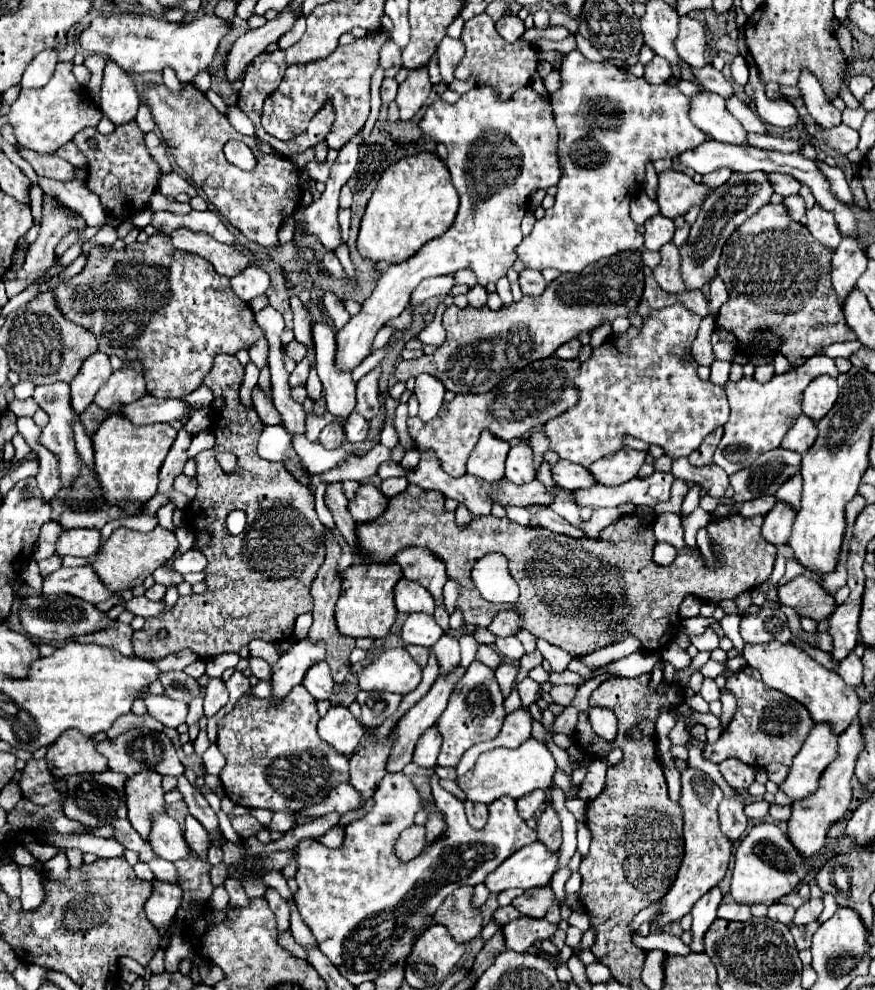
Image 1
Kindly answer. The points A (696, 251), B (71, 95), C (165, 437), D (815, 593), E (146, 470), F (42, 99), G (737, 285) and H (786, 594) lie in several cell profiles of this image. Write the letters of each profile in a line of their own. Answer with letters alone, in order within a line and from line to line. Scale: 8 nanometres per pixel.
A
B F
C E
D H
G

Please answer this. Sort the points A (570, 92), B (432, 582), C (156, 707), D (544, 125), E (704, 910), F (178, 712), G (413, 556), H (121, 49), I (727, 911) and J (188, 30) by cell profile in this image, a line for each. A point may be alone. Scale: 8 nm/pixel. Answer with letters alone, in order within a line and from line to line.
A
B G
C F
D
E
H J
I

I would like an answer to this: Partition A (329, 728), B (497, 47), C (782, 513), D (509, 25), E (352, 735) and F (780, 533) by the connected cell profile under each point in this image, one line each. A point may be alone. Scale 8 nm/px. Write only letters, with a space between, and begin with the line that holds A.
A E
B
C F
D

